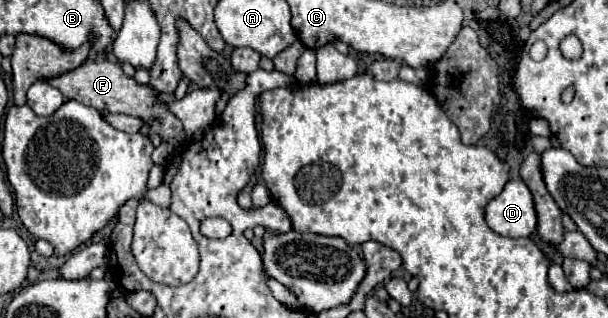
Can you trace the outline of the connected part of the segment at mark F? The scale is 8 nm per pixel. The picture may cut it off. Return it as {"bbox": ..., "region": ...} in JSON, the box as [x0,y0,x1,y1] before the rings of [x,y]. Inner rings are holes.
{"bbox":[49,59,185,145],"region":[[[89,59],[75,71],[69,71],[65,75],[59,75],[55,79],[49,79],[51,85],[55,85],[65,99],[75,99],[85,105],[95,107],[97,111],[105,113],[125,113],[131,117],[139,117],[149,125],[153,133],[157,133],[165,143],[179,145],[183,143],[185,131],[181,121],[167,109],[167,103],[159,101],[159,93],[151,85],[139,85],[133,77],[127,77],[121,71],[121,65],[109,59]]]}

